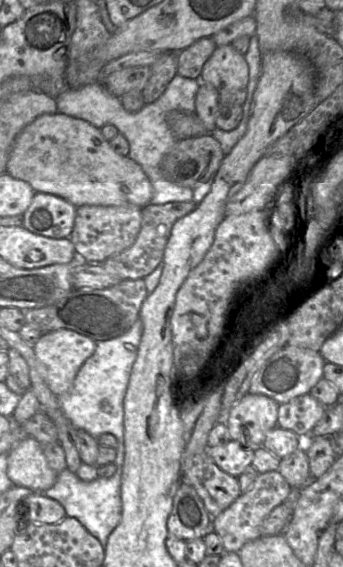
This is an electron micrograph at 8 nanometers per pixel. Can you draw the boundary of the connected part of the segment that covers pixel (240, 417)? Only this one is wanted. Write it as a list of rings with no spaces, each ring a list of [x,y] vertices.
[[[247,393],[227,416],[231,440],[253,451],[262,447],[266,434],[277,426],[278,408],[279,404],[267,396]]]

